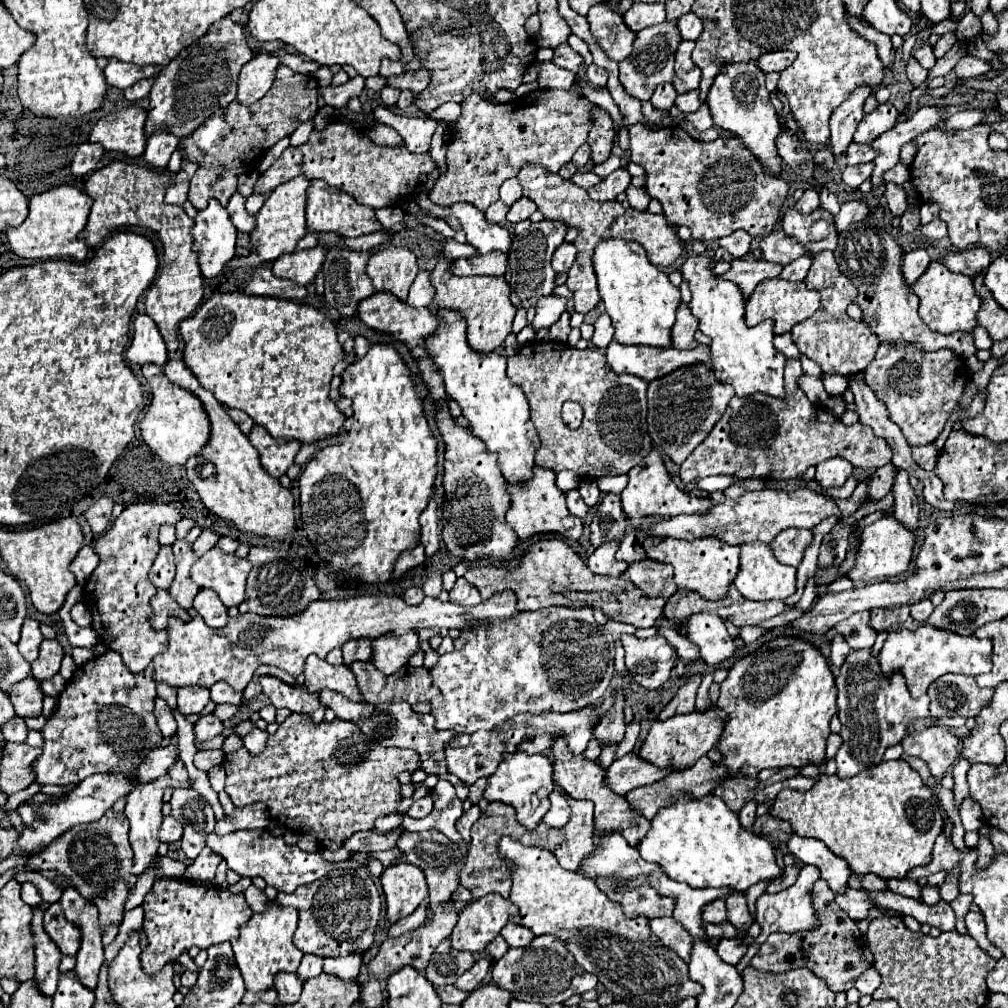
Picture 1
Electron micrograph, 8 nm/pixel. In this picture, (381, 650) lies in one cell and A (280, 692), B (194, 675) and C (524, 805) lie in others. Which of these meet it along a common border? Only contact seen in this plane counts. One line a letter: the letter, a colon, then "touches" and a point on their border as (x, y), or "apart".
A: apart
B: touches (394, 635)
C: apart

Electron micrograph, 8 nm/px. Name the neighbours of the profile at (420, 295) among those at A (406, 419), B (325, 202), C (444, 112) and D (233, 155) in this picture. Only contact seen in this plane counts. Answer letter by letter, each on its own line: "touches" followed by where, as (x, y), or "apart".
A: apart
B: apart
C: apart
D: apart

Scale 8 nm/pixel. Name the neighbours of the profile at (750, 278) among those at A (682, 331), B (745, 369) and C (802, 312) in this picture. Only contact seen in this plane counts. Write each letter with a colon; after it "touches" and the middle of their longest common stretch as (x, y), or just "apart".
A: apart
B: touches (735, 284)
C: touches (759, 282)

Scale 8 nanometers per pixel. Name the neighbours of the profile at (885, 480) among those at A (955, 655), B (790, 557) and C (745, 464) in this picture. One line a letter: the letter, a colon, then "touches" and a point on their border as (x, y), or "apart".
A: apart
B: apart
C: touches (881, 466)

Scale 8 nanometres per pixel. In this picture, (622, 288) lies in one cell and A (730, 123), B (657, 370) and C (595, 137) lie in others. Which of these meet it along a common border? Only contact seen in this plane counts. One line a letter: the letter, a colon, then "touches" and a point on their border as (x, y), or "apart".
A: apart
B: touches (641, 344)
C: apart

